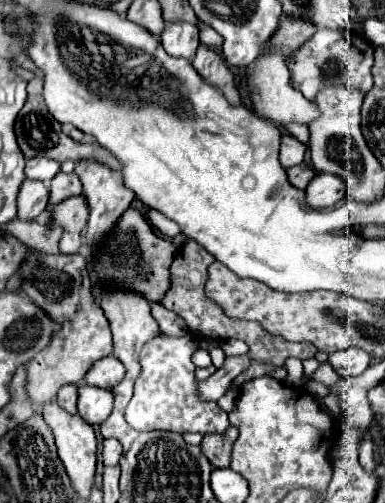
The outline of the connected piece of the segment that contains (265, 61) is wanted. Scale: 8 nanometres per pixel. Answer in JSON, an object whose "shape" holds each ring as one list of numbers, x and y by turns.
{"shape":[[278,50,262,52,248,66,248,84,252,88,254,110,260,116,266,116,266,118,270,118,274,122,280,122,282,126,286,126,288,122,304,122,304,124,308,124,310,120,314,120,318,116,316,106,310,100,306,100,298,90,294,90,290,86,290,72,286,68,286,60,284,60,282,52,278,52]]}

